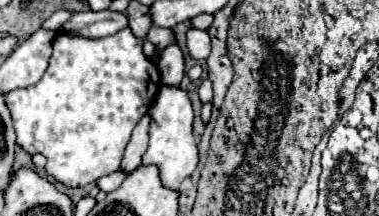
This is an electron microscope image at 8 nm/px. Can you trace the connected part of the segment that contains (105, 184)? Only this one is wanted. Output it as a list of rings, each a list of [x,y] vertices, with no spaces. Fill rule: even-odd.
[[[115,170],[115,172],[99,178],[99,180],[97,180],[97,186],[99,186],[99,190],[103,190],[103,192],[113,192],[113,190],[117,190],[117,188],[121,186],[123,180],[125,180],[125,172],[123,172],[123,170]]]

